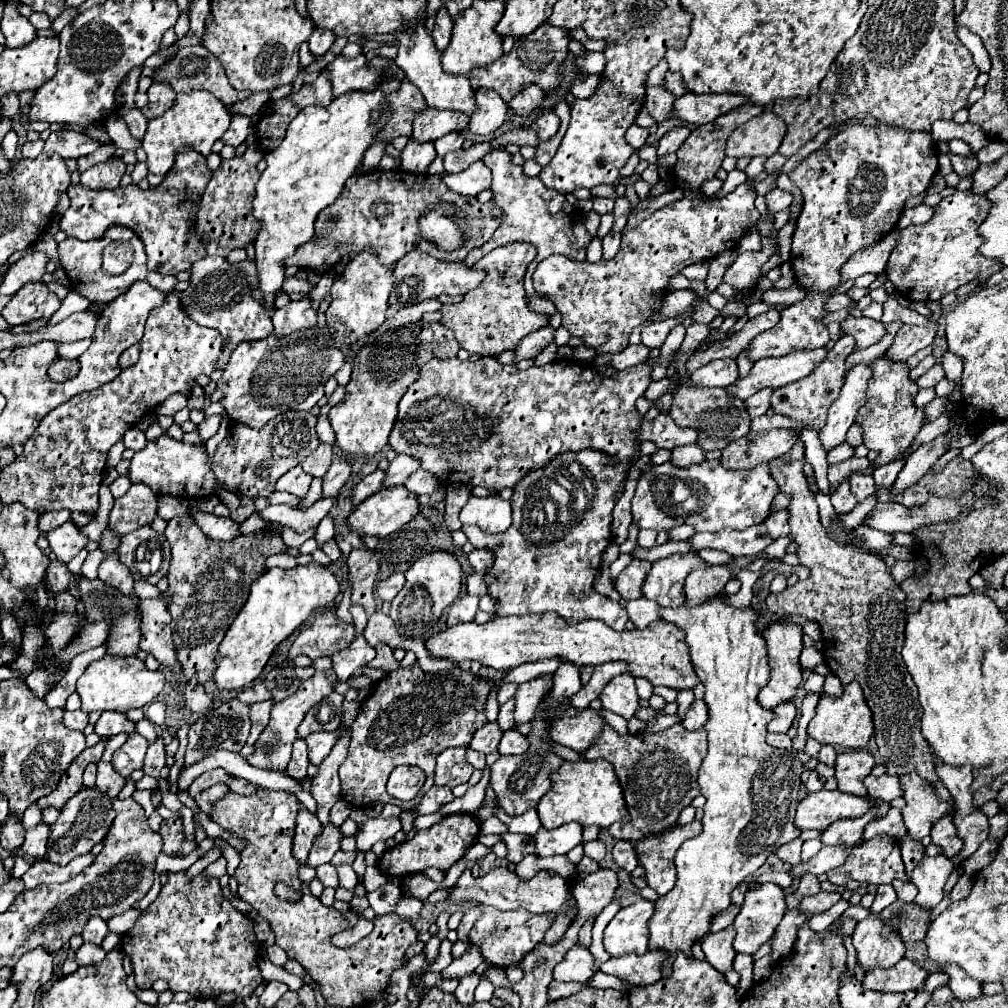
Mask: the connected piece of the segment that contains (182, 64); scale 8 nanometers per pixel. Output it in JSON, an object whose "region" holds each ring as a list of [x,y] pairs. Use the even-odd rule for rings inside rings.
{"region":[[[203,46],[181,48],[181,50],[177,52],[177,56],[175,56],[167,66],[163,66],[163,68],[159,68],[159,70],[155,72],[155,80],[171,84],[177,94],[181,94],[181,92],[189,94],[189,92],[193,92],[193,90],[207,90],[207,92],[211,92],[215,98],[219,98],[225,106],[231,106],[231,104],[235,104],[237,100],[243,100],[243,94],[241,94],[241,92],[235,92],[235,88],[231,88],[231,84],[229,84],[229,80],[227,80],[227,76],[225,76],[225,68],[223,68],[223,64],[219,62],[219,58],[213,56],[211,52],[207,52],[207,48],[203,48]]]}

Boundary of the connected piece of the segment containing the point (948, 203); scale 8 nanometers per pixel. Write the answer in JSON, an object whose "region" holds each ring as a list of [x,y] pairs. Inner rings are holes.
{"region":[[[971,190],[955,192],[935,206],[929,222],[901,228],[897,246],[891,250],[885,268],[895,290],[911,302],[933,302],[967,282],[979,282],[979,286],[983,286],[989,276],[1001,270],[997,260],[979,256],[981,236],[977,228],[987,218],[987,212],[989,200],[985,196],[975,196]]]}

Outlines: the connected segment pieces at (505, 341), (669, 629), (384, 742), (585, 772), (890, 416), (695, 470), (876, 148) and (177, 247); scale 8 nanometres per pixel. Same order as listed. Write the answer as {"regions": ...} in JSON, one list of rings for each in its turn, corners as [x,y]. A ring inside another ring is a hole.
{"regions":[[[[513,242],[501,248],[495,248],[485,258],[475,264],[475,268],[487,268],[485,280],[479,288],[465,294],[465,300],[459,304],[443,306],[441,308],[441,322],[455,332],[455,338],[461,348],[469,354],[479,356],[495,356],[503,350],[513,350],[523,336],[543,328],[549,316],[533,314],[525,304],[525,290],[523,290],[523,274],[527,264],[535,258],[535,246],[527,242]]],[[[555,612],[531,614],[531,616],[493,616],[487,624],[457,624],[443,632],[433,634],[427,640],[427,648],[435,658],[449,658],[453,662],[477,660],[483,666],[495,670],[511,670],[525,662],[543,658],[561,658],[577,666],[597,666],[609,660],[621,660],[627,664],[627,674],[633,678],[645,678],[653,686],[669,686],[675,690],[693,688],[699,678],[691,668],[689,648],[685,632],[669,622],[653,622],[647,628],[615,632],[599,620],[583,620],[579,624],[567,624]]],[[[413,664],[387,674],[387,678],[373,686],[353,722],[349,752],[345,762],[339,766],[341,798],[355,806],[395,802],[401,810],[411,810],[433,786],[437,754],[447,748],[467,748],[475,730],[487,724],[485,704],[489,692],[491,686],[487,680],[459,666],[437,674],[427,674],[419,668],[419,664]],[[403,764],[419,766],[427,776],[419,794],[409,802],[393,800],[385,790],[393,768]]],[[[599,758],[593,762],[563,762],[549,778],[553,786],[537,804],[539,820],[545,830],[555,830],[567,822],[609,828],[613,822],[627,820],[627,806],[619,788],[619,780],[607,760]]],[[[881,354],[871,364],[871,378],[867,384],[867,402],[859,408],[855,422],[863,428],[863,444],[869,450],[877,450],[879,458],[875,460],[875,466],[883,466],[891,460],[897,460],[901,452],[905,452],[921,426],[925,424],[925,408],[915,406],[915,394],[917,384],[909,378],[909,366],[907,362],[893,362],[887,360],[887,354]]],[[[705,460],[689,468],[677,468],[665,462],[641,474],[631,500],[631,512],[639,528],[657,532],[671,530],[677,524],[691,524],[697,532],[719,532],[723,528],[743,530],[761,524],[769,516],[771,502],[777,494],[779,488],[767,464],[751,470],[727,470],[719,460]]],[[[847,124],[841,132],[835,132],[817,152],[805,158],[789,174],[789,178],[803,190],[803,200],[805,200],[803,210],[795,224],[789,264],[793,266],[797,284],[807,288],[811,294],[807,294],[805,300],[787,308],[781,314],[781,320],[771,330],[761,332],[751,342],[751,348],[747,348],[747,354],[751,356],[753,362],[767,358],[767,356],[773,356],[773,358],[785,356],[793,350],[823,348],[829,342],[827,326],[821,324],[821,318],[825,316],[823,304],[829,298],[827,290],[839,286],[841,282],[841,274],[839,274],[841,266],[849,260],[851,254],[879,242],[885,234],[891,232],[891,228],[897,224],[899,216],[903,214],[907,198],[923,194],[929,188],[931,178],[935,176],[937,168],[939,168],[937,150],[931,140],[931,134],[891,128],[887,124],[879,124],[873,128],[863,126],[863,124]]],[[[183,150],[179,152],[165,180],[157,188],[147,192],[143,192],[137,184],[125,188],[119,186],[115,190],[91,190],[81,184],[77,186],[71,184],[67,188],[71,206],[63,214],[59,228],[73,238],[95,240],[101,238],[109,226],[127,226],[143,240],[149,270],[175,276],[183,270],[189,270],[195,260],[207,256],[201,236],[197,234],[197,224],[189,218],[189,212],[181,208],[181,204],[189,198],[201,200],[209,180],[211,180],[211,170],[205,166],[205,158],[199,156],[197,152]]]]}

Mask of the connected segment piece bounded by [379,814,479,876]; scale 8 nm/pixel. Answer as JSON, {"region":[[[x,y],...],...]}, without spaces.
{"region":[[[451,814],[443,818],[439,824],[431,826],[429,830],[421,830],[411,840],[405,840],[395,848],[387,850],[379,860],[379,868],[387,876],[407,876],[421,872],[425,868],[437,868],[445,874],[459,858],[465,856],[467,848],[475,844],[477,838],[479,838],[479,822],[475,818],[471,818],[469,814]]]}

